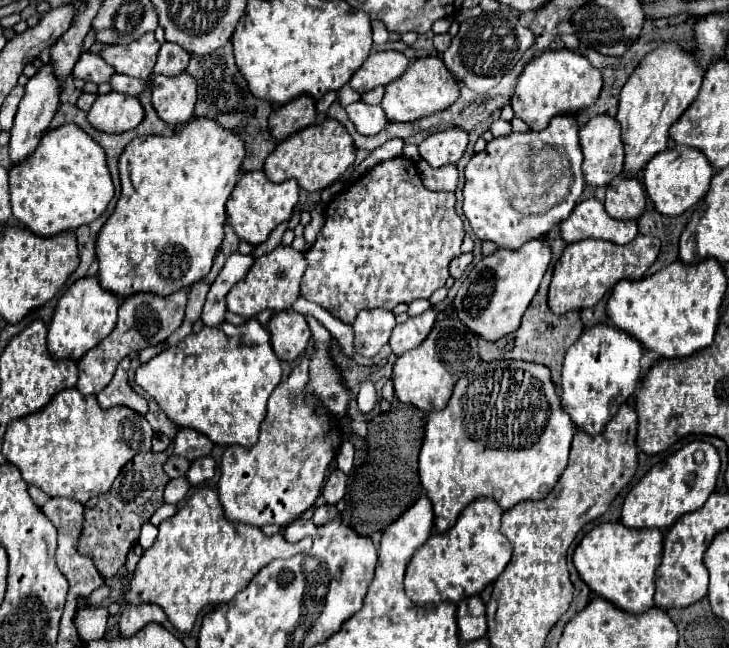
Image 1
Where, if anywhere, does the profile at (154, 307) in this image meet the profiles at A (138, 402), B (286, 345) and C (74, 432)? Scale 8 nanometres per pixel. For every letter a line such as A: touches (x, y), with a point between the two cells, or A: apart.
A: touches (108, 382)
B: apart
C: touches (83, 393)

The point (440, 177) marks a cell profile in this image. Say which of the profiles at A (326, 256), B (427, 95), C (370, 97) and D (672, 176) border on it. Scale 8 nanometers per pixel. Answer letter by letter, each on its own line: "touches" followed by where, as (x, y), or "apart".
A: touches (424, 185)
B: apart
C: apart
D: apart

